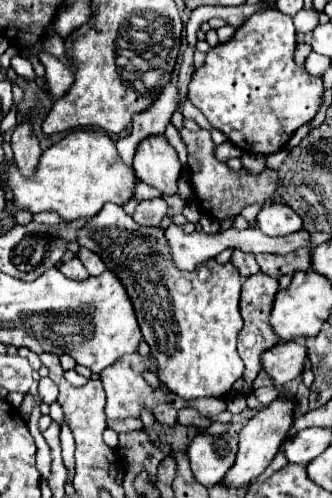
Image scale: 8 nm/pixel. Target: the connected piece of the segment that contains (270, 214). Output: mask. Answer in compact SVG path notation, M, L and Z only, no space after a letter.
M267 203L257 215L257 227L271 237L281 237L299 231L303 223L301 217L289 205Z

